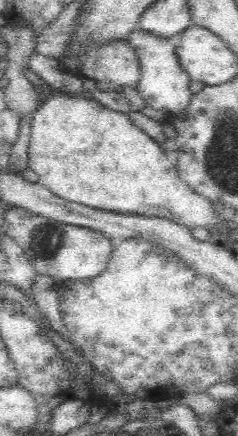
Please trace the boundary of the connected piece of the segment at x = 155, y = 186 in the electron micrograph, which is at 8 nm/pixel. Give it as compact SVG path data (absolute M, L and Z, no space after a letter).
M49 92L44 101L39 105L37 110L33 112L31 121L30 141L28 146L28 165L36 175L38 175L38 184L46 186L54 195L66 199L71 202L82 204L83 206L93 207L104 211L113 211L119 214L136 214L150 217L159 217L175 221L176 223L192 228L204 228L209 231L217 231L218 227L218 212L214 210L214 203L206 196L196 193L191 187L188 187L182 179L180 179L177 165L172 163L166 155L166 151L162 149L160 144L153 138L150 138L143 130L138 128L130 119L127 113L119 112L104 108L96 100L90 100L84 97L75 97L65 93Z

